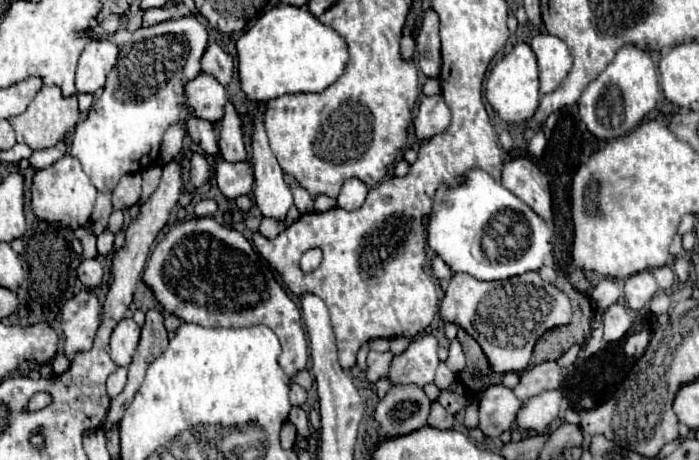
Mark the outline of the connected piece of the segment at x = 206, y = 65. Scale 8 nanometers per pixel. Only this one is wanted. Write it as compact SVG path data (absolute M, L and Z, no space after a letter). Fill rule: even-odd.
M208 44L206 52L202 54L202 72L214 78L232 78L234 60L226 54L218 44Z

